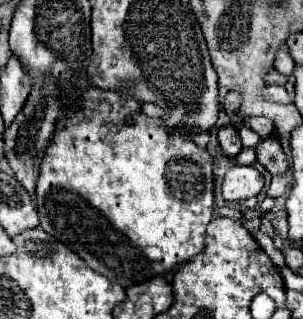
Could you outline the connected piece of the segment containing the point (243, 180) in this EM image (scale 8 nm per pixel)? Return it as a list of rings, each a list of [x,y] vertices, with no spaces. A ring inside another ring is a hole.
[[[231,166],[223,178],[223,198],[227,202],[239,202],[257,196],[263,190],[265,178],[253,166]]]

